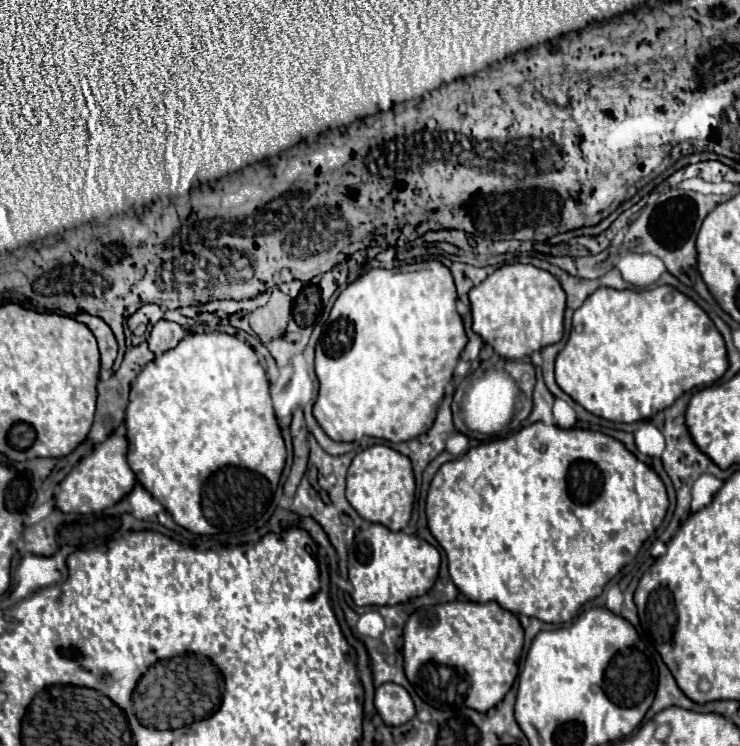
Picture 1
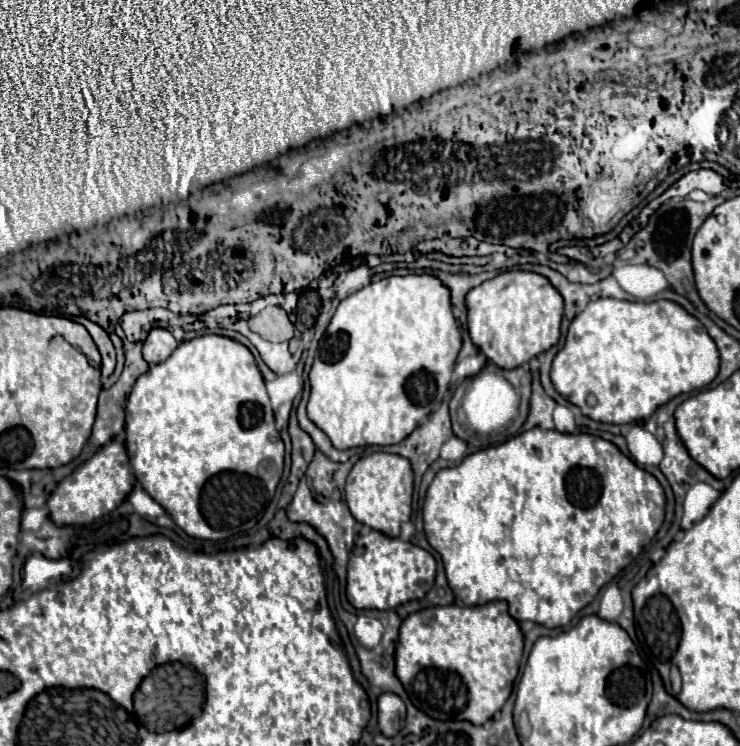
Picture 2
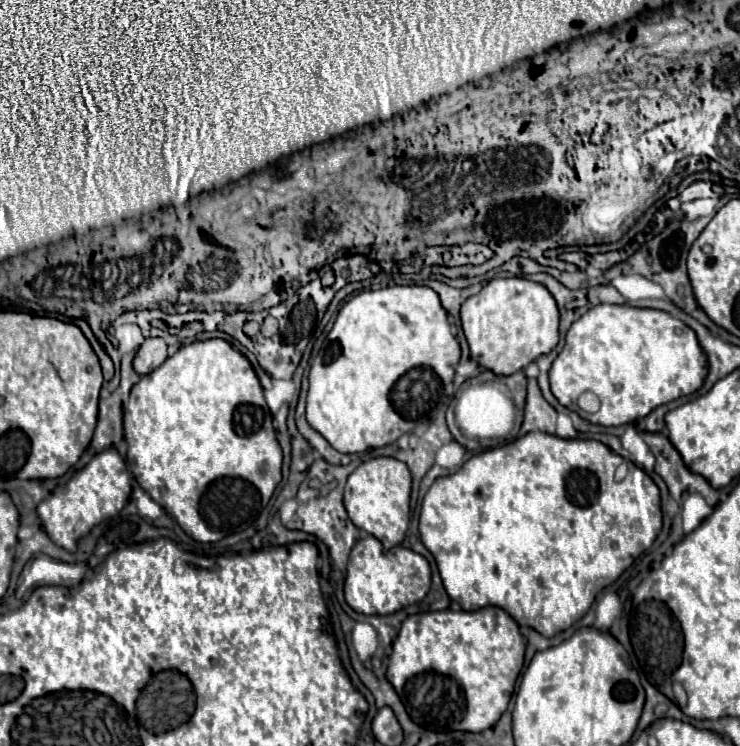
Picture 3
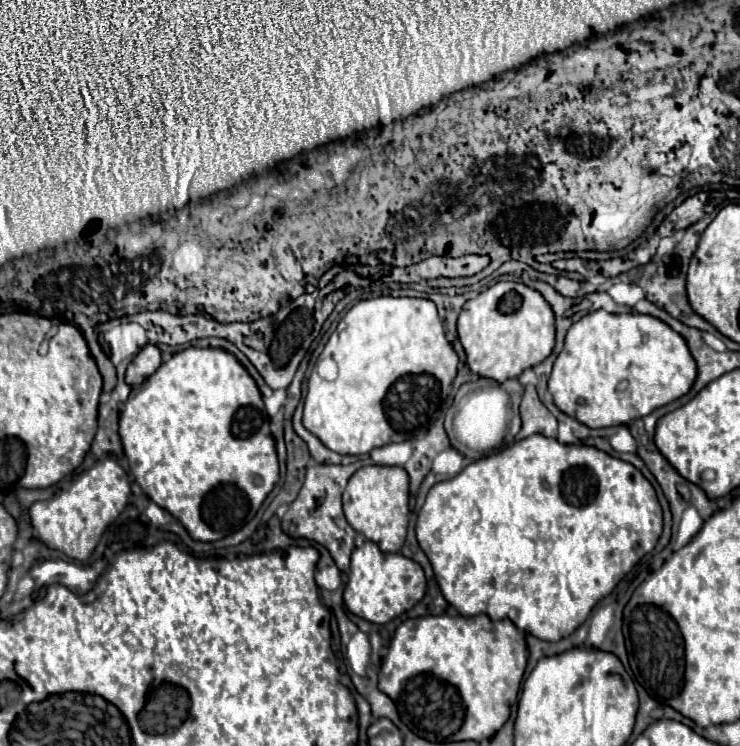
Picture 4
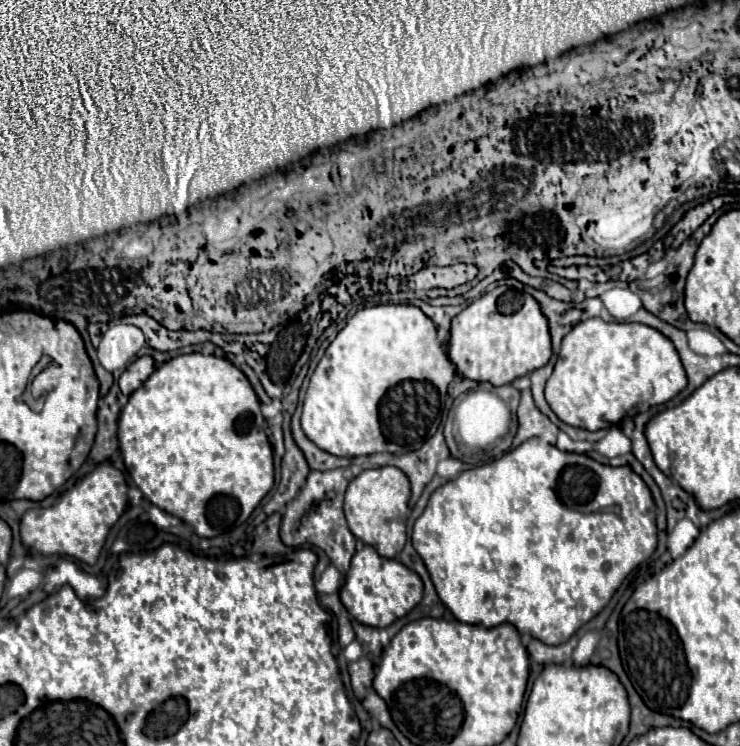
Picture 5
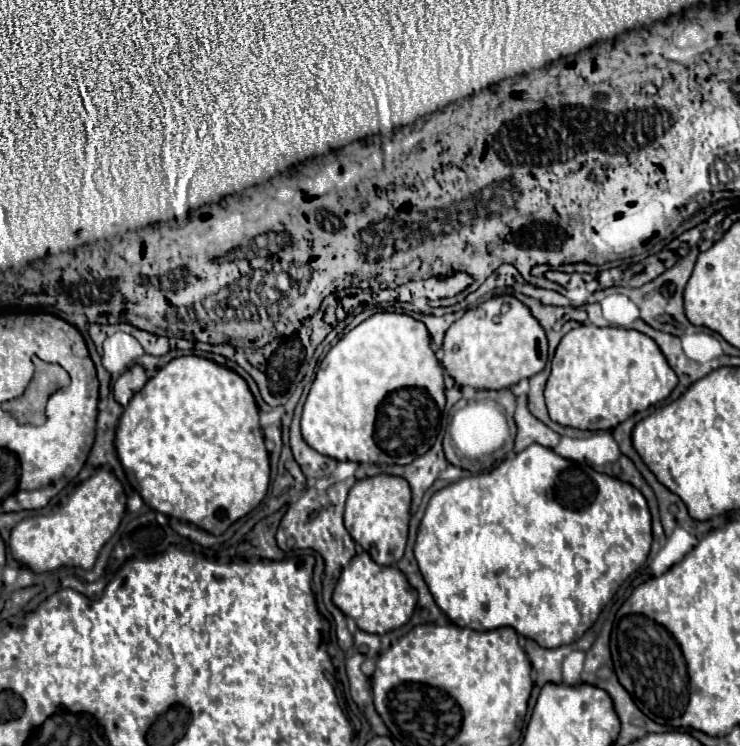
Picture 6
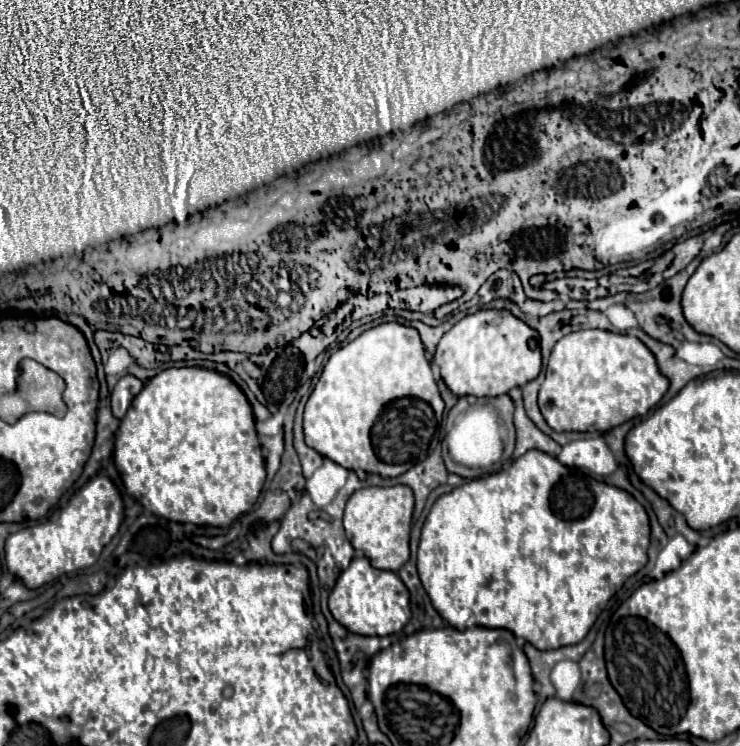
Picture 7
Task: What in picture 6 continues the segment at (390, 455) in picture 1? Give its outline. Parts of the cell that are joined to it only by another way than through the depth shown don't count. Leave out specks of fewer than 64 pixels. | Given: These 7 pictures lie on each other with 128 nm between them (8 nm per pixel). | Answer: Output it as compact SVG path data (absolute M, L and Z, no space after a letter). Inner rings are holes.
M374 476L358 480L348 492L344 524L356 544L360 544L374 560L382 566L396 564L406 548L408 540L408 520L410 520L412 494L404 478L394 476Z

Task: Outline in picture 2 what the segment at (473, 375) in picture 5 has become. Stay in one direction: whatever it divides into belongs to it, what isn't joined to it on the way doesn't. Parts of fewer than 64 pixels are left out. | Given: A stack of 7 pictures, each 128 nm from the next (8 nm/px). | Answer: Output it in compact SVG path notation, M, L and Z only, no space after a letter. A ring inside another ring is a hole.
M510 270L502 272L466 294L468 332L474 346L498 368L514 370L540 352L556 346L562 322L562 296L540 274Z

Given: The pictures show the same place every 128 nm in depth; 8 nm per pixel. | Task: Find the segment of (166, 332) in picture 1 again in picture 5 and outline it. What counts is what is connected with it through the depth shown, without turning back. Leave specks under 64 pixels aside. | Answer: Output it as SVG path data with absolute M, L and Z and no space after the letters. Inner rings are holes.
M140 356L140 358L136 358L126 370L124 370L124 374L120 376L120 380L118 380L118 386L120 386L120 390L122 390L122 394L124 396L130 396L136 388L140 388L146 380L148 380L148 376L154 372L154 360L150 358L150 356Z

